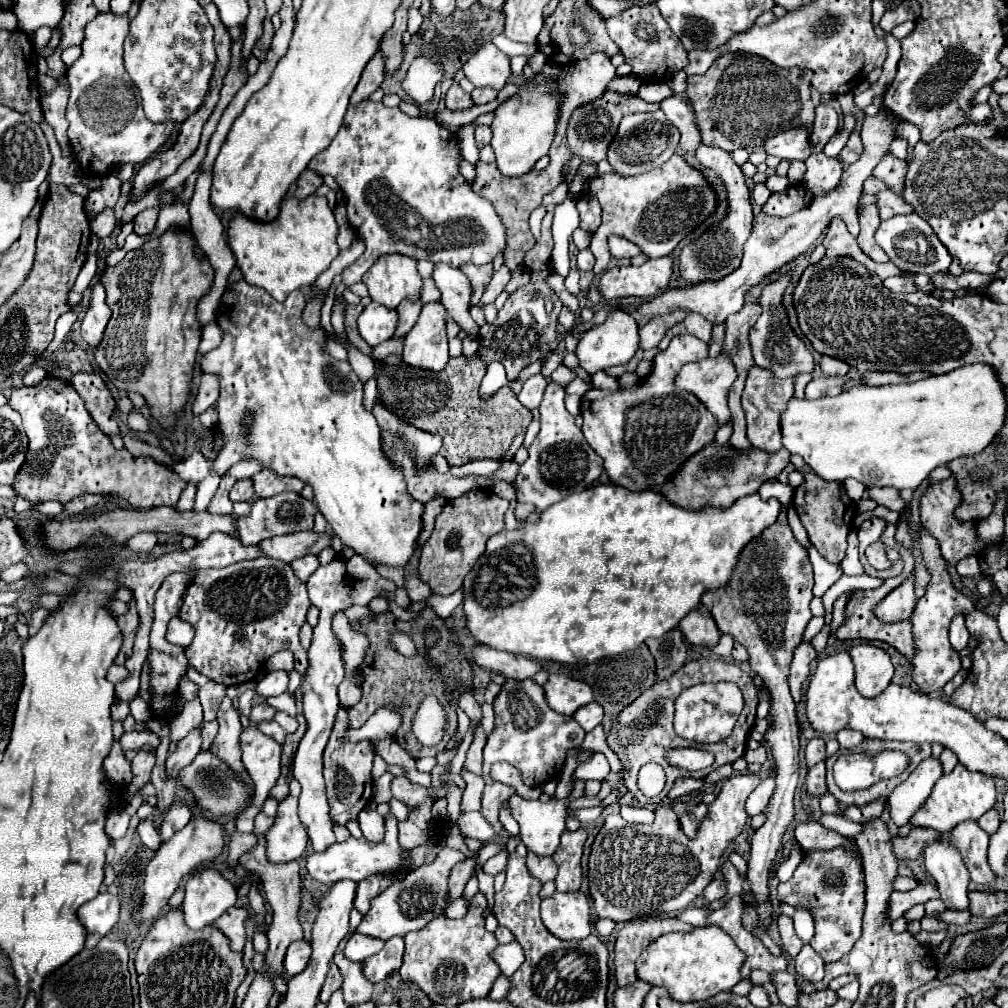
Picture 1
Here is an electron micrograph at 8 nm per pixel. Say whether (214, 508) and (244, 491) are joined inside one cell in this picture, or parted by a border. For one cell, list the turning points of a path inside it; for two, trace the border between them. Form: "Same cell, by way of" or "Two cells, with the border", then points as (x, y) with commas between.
Two cells, with the border (233, 503), (230, 501), (229, 494), (232, 490), (232, 487), (234, 487), (236, 480)

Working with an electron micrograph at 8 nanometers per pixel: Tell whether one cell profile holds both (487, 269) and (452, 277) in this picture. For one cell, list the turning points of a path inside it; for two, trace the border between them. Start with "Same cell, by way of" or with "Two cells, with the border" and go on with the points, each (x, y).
Two cells, with the border (460, 268), (468, 276), (469, 282), (471, 283), (472, 305)

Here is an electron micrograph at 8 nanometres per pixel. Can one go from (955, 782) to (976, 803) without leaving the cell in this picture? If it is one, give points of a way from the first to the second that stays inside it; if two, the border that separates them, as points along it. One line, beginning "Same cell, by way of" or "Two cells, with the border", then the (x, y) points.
Same cell, by way of (964, 795)

